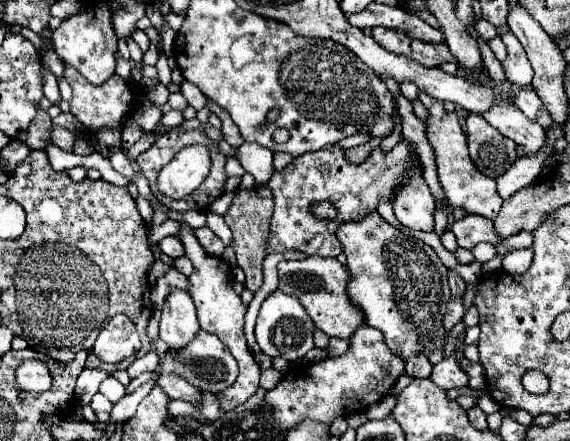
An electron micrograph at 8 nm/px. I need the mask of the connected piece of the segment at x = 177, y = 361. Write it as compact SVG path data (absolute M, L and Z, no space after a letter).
M199 331L199 335L183 349L183 351L167 351L165 359L163 359L163 375L165 373L177 373L183 379L187 379L191 385L199 387L201 391L209 391L209 393L221 393L227 387L231 387L237 379L237 361L229 355L227 347L211 333Z

